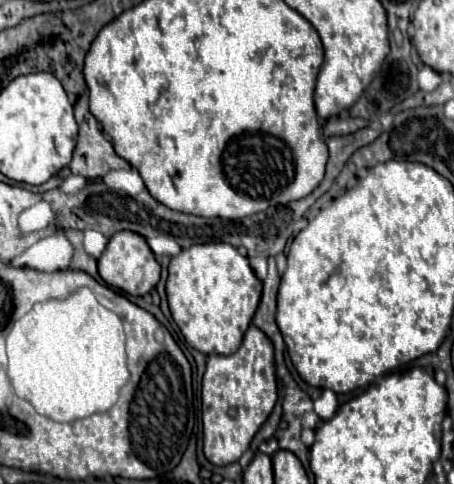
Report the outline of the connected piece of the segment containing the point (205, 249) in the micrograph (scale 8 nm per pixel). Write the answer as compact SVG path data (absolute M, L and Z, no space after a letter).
M196 244L172 256L166 280L168 306L186 342L198 352L234 354L258 308L262 282L252 272L248 258L230 244Z

